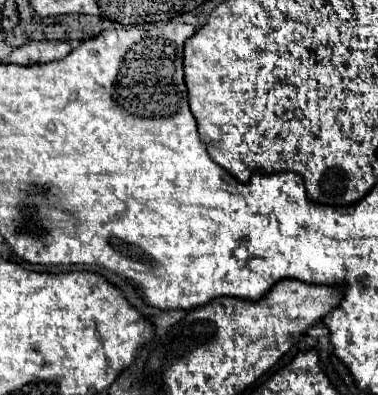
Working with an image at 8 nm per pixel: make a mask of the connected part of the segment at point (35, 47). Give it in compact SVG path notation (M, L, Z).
M30 42L22 48L16 48L8 62L14 64L42 64L42 62L54 62L64 58L64 54L68 54L72 50L72 46L68 42Z

